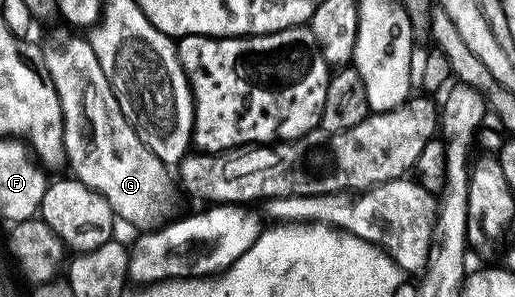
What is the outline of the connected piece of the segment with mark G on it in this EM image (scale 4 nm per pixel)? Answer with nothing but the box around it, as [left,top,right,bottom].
[44,38,175,229]

